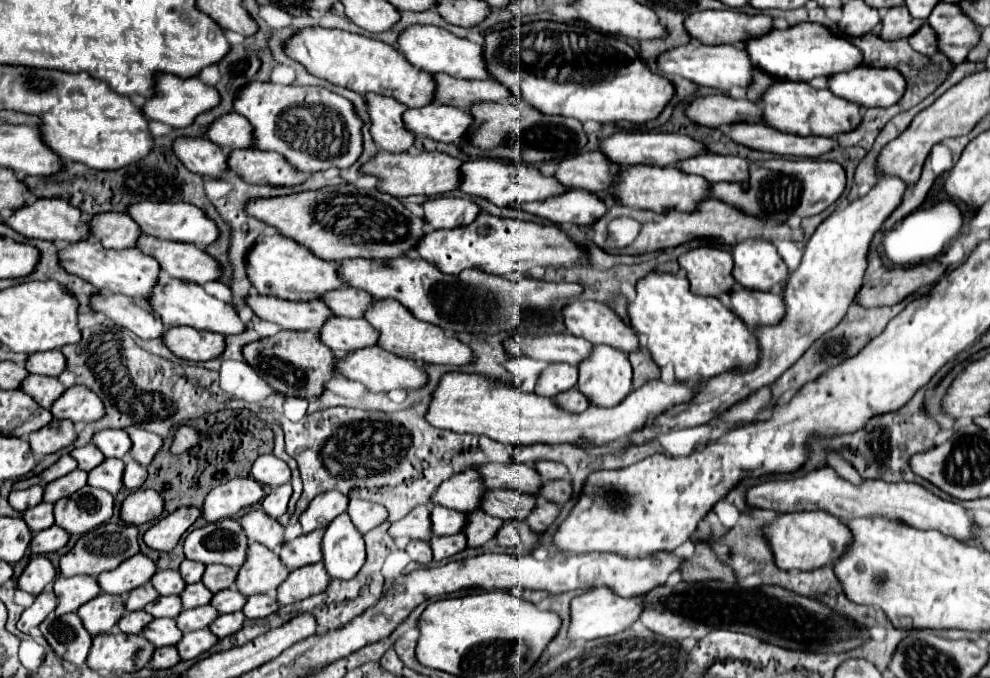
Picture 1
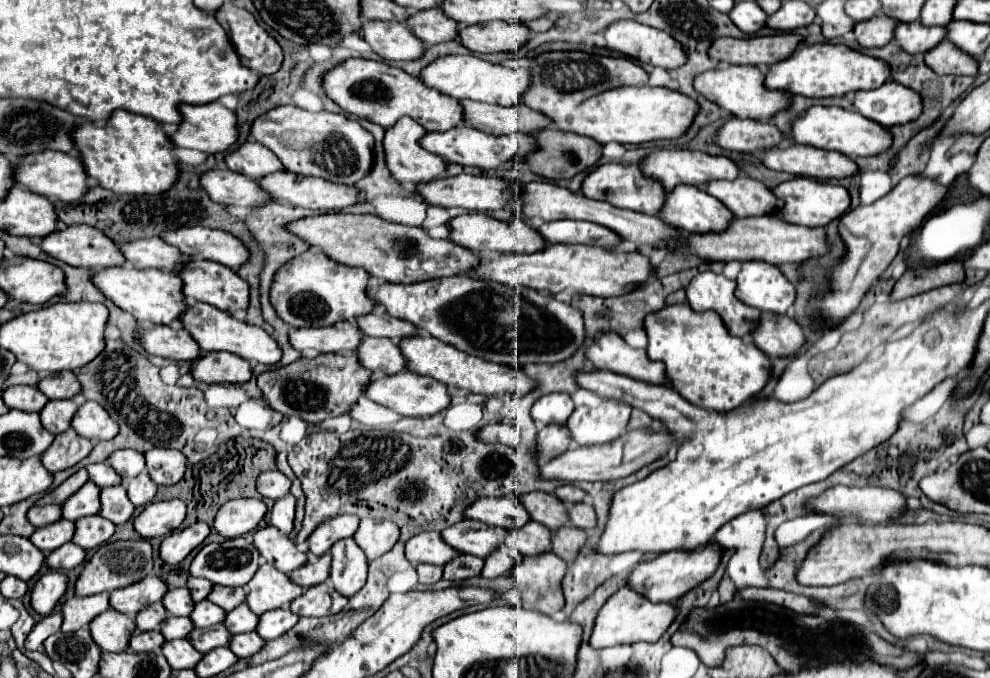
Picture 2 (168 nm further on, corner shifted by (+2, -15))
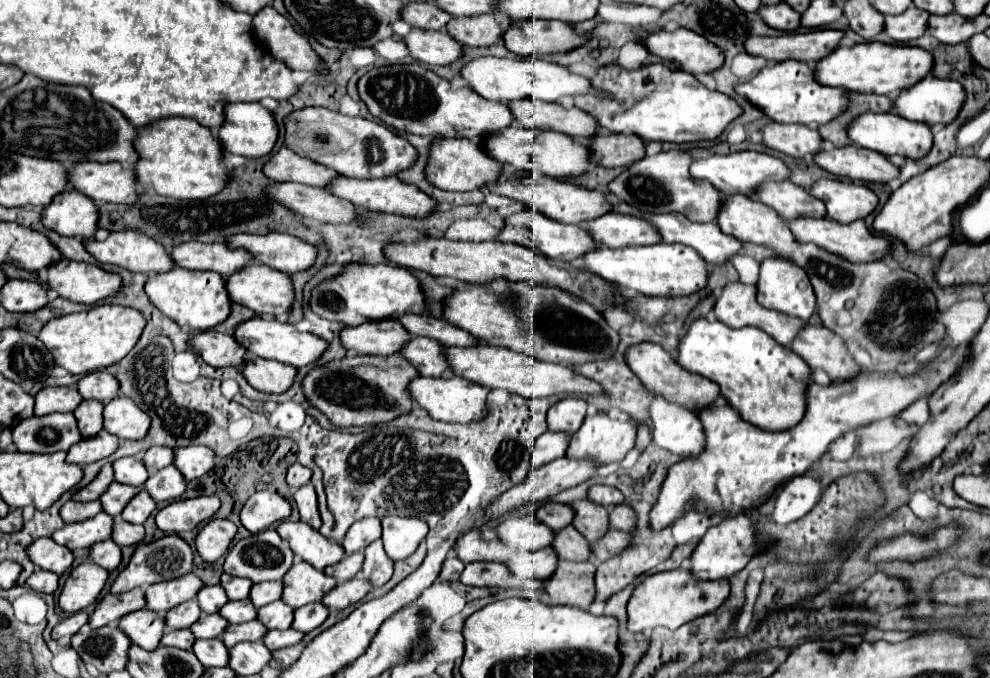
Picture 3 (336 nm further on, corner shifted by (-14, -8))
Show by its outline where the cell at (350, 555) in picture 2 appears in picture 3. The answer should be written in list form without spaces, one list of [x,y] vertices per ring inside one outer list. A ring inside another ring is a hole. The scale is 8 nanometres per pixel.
[[[374,540],[374,544],[364,548],[364,564],[360,574],[372,586],[382,586],[392,576],[392,560],[386,556],[380,540]]]

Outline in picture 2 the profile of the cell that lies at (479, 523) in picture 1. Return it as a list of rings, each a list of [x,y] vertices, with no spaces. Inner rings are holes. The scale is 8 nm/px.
[[[504,545],[500,547],[500,551],[494,551],[490,559],[484,561],[484,569],[482,569],[482,577],[486,579],[494,579],[500,575],[510,573],[514,567],[514,559],[510,555],[510,549]]]

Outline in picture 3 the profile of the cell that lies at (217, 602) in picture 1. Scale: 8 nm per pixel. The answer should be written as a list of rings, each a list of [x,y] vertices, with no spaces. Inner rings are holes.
[[[276,600],[272,604],[266,604],[264,608],[258,608],[258,620],[268,628],[288,630],[292,622],[292,608],[286,606],[282,600]]]

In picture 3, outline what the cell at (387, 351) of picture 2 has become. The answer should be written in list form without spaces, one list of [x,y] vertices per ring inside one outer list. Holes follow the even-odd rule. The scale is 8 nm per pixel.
[[[410,336],[408,344],[400,350],[404,356],[422,376],[442,376],[448,370],[448,362],[442,354],[442,346],[436,340],[428,340],[424,336]]]

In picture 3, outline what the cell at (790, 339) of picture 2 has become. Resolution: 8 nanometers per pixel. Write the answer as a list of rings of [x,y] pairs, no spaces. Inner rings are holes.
[[[808,324],[800,330],[800,336],[788,346],[796,352],[810,368],[822,368],[832,380],[848,380],[860,372],[860,366],[846,352],[840,336],[822,324]]]

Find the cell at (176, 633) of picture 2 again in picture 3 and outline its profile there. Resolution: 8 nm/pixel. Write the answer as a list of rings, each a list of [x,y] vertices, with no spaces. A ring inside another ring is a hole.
[[[202,614],[202,618],[196,620],[190,630],[196,638],[218,638],[224,632],[226,624],[228,622],[220,614]]]

